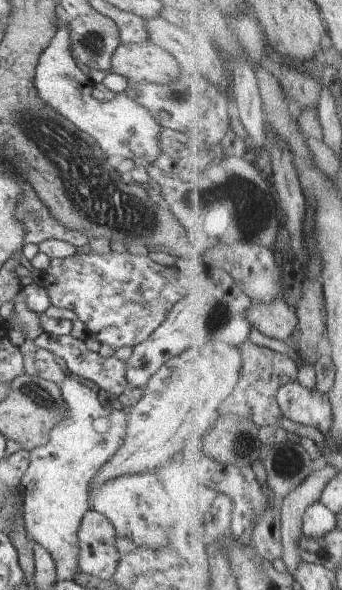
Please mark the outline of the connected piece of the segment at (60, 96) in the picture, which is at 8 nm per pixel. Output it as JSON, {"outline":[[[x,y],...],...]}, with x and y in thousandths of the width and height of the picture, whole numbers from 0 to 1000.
{"outline":[[[178,39],[164,61],[120,88],[102,117],[102,147],[114,164],[219,210],[240,224],[269,231],[313,264],[427,268],[436,278],[465,275],[474,261],[471,232],[485,227],[456,198],[409,175],[345,158],[327,171],[304,175],[269,166],[272,137],[228,139],[222,108],[199,86],[208,78],[199,42]]]}

